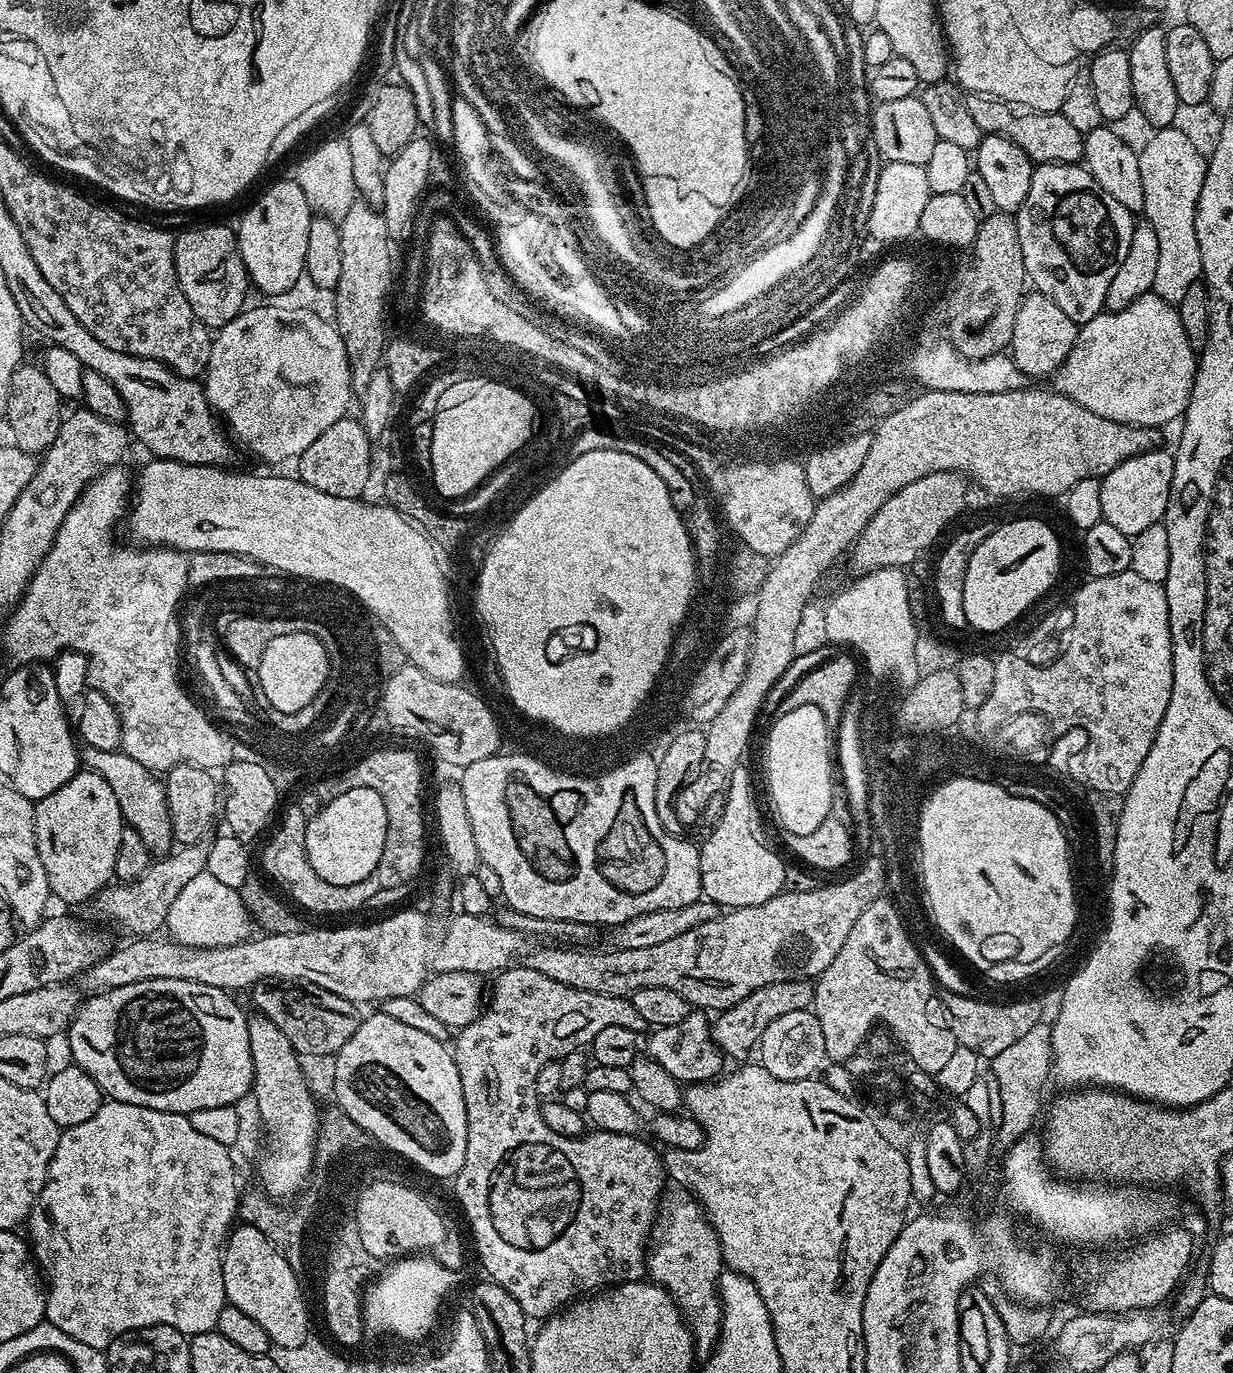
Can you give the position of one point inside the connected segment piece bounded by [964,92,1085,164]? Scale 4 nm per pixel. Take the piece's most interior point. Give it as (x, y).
(1047, 137)

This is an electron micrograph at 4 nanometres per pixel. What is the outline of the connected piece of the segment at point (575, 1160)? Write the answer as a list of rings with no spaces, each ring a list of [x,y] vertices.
[[[509,966],[503,972],[495,973],[493,984],[490,984],[490,995],[487,997],[486,1003],[478,1018],[474,1018],[474,1022],[470,1022],[470,1026],[459,1029],[455,1033],[456,1048],[454,1047],[454,1055],[456,1057],[456,1065],[458,1066],[458,1078],[462,1082],[462,1098],[466,1102],[466,1118],[468,1119],[468,1137],[466,1138],[466,1158],[462,1162],[462,1170],[458,1170],[458,1174],[454,1178],[456,1184],[456,1196],[460,1199],[460,1208],[464,1211],[464,1216],[468,1219],[468,1224],[472,1227],[472,1236],[476,1239],[476,1252],[480,1255],[480,1264],[485,1268],[487,1279],[493,1280],[498,1286],[502,1286],[502,1290],[506,1290],[510,1294],[514,1294],[514,1302],[518,1306],[522,1306],[525,1317],[540,1316],[539,1318],[547,1318],[553,1314],[559,1313],[569,1302],[575,1301],[581,1294],[592,1294],[597,1290],[603,1289],[605,1286],[615,1286],[630,1280],[639,1280],[646,1272],[646,1253],[650,1248],[650,1241],[654,1236],[654,1229],[658,1223],[658,1213],[662,1208],[662,1199],[660,1195],[664,1192],[664,1184],[666,1185],[666,1175],[664,1168],[664,1158],[659,1151],[657,1153],[646,1141],[640,1140],[639,1135],[630,1133],[610,1133],[599,1130],[589,1131],[587,1134],[581,1135],[579,1138],[575,1136],[563,1136],[554,1130],[550,1130],[550,1126],[546,1126],[546,1122],[540,1113],[542,1107],[541,1097],[536,1095],[536,1079],[538,1078],[538,1070],[542,1070],[542,1066],[547,1064],[555,1064],[563,1060],[566,1054],[578,1052],[587,1049],[591,1045],[594,1034],[606,1030],[606,1026],[626,1026],[626,1030],[634,1030],[637,1034],[645,1031],[646,1025],[642,1014],[638,1014],[638,1010],[634,1010],[631,999],[627,996],[607,996],[606,994],[590,994],[590,990],[574,990],[574,986],[566,986],[562,982],[554,982],[554,978],[546,978],[546,974],[538,974],[538,970],[530,970],[526,966]]]

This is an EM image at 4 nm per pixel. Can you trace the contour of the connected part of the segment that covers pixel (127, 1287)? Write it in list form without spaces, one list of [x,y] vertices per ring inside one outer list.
[[[117,1100],[101,1103],[94,1118],[86,1118],[86,1122],[78,1122],[78,1126],[63,1129],[58,1138],[58,1150],[54,1150],[54,1158],[48,1167],[48,1181],[44,1183],[26,1221],[27,1239],[30,1241],[33,1257],[46,1277],[47,1323],[62,1330],[62,1334],[70,1334],[74,1342],[83,1342],[86,1346],[101,1350],[107,1350],[122,1334],[146,1326],[170,1326],[189,1338],[213,1331],[218,1322],[218,1314],[222,1314],[226,1303],[220,1258],[229,1231],[238,1216],[236,1168],[232,1165],[232,1156],[228,1152],[231,1152],[229,1145],[214,1142],[214,1138],[206,1138],[206,1134],[194,1130],[191,1119],[183,1112],[163,1112]]]

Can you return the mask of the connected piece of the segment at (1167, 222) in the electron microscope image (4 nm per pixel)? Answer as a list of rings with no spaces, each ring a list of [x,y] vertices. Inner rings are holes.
[[[1169,126],[1157,129],[1151,135],[1144,150],[1138,154],[1140,181],[1142,182],[1142,190],[1144,190],[1144,211],[1142,214],[1158,237],[1159,257],[1151,291],[1168,303],[1179,304],[1183,295],[1202,274],[1201,250],[1198,247],[1198,238],[1194,231],[1194,214],[1197,210],[1198,197],[1202,192],[1202,184],[1205,182],[1208,164],[1205,153],[1200,152],[1195,142],[1197,141],[1193,135]]]

